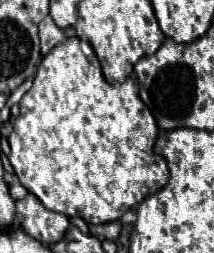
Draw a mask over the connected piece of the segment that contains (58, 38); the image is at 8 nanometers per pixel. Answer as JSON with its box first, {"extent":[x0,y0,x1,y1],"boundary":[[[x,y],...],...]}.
{"extent":[38,17,66,55],"boundary":[[[48,17],[42,19],[42,23],[38,25],[40,29],[40,43],[42,43],[42,55],[46,55],[52,47],[56,47],[58,43],[62,43],[66,37],[62,33],[62,29]]]}

